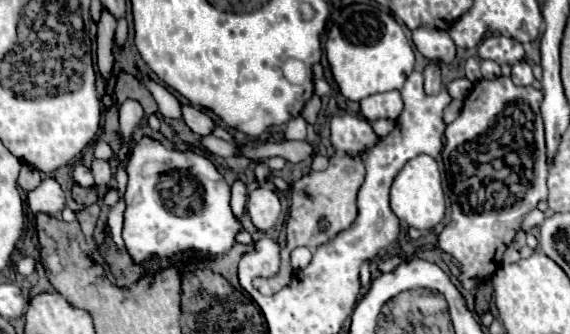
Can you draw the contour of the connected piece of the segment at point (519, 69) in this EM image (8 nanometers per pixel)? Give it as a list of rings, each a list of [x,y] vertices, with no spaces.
[[[517,62],[513,68],[511,68],[511,78],[517,86],[529,86],[535,78],[533,78],[533,72],[531,72],[531,66],[527,62]]]

